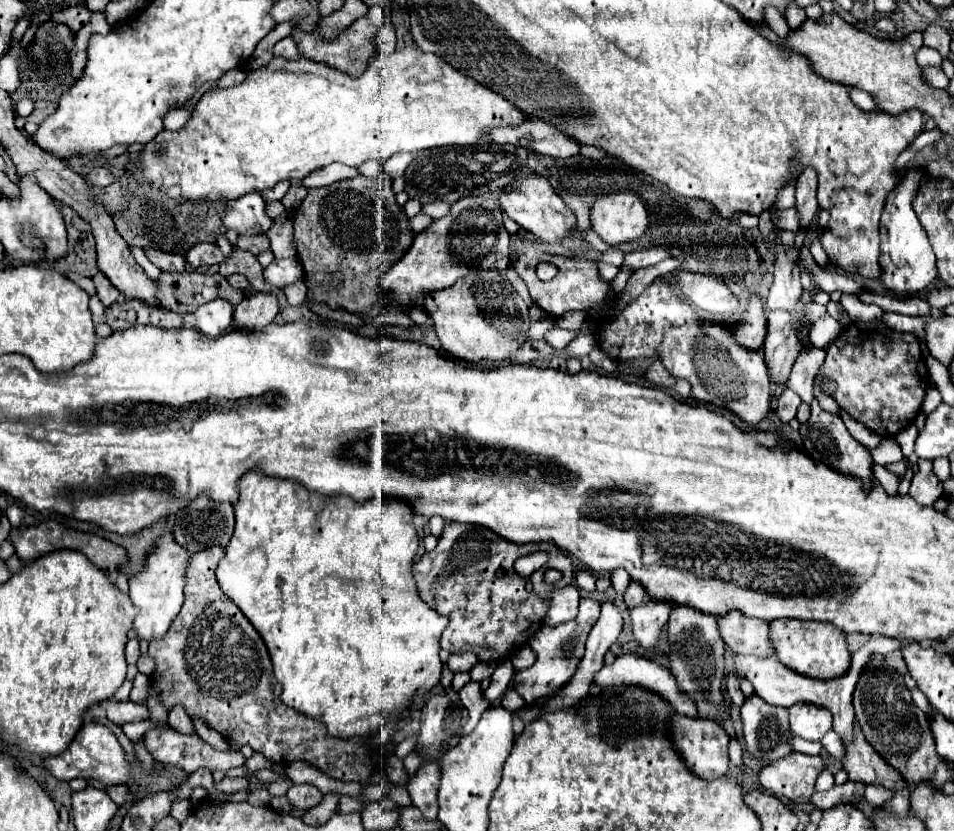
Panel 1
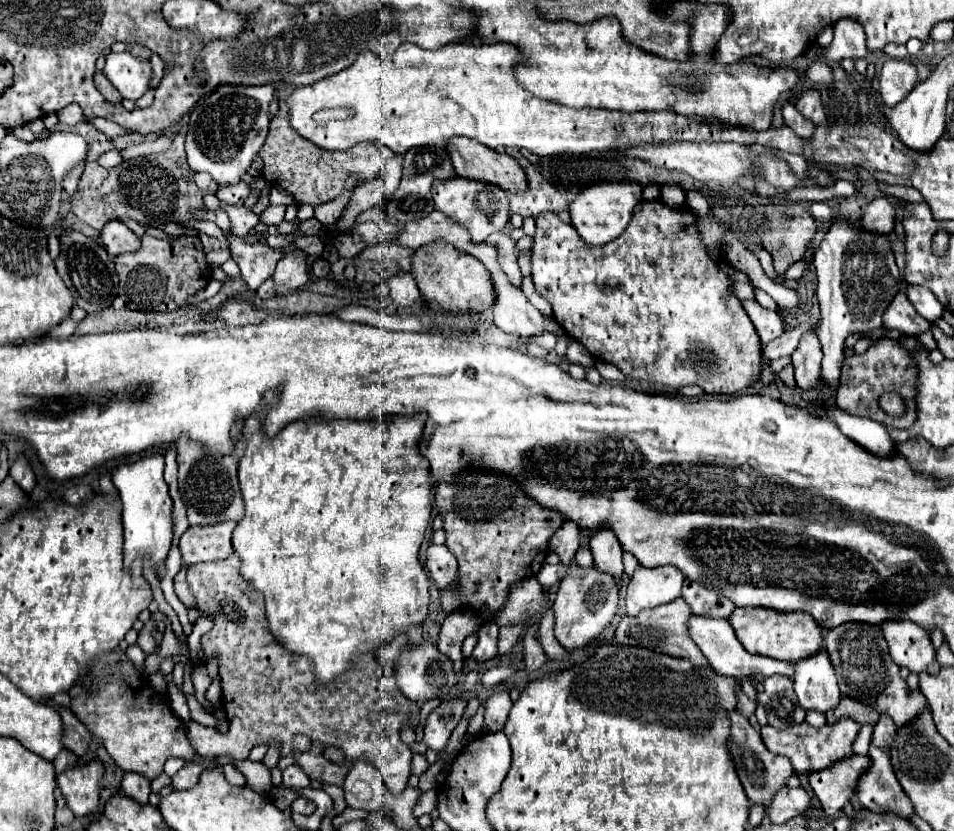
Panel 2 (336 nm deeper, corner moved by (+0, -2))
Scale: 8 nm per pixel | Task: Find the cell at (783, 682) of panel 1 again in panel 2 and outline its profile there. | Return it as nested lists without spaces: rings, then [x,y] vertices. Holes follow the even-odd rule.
[[[694,615],[690,619],[690,637],[702,649],[702,653],[706,655],[706,659],[710,661],[714,671],[724,675],[724,677],[734,677],[736,679],[736,677],[744,677],[744,675],[756,675],[756,677],[784,675],[784,677],[794,679],[792,663],[782,663],[782,661],[776,661],[776,659],[770,659],[770,657],[748,653],[742,647],[742,643],[738,643],[738,637],[734,635],[734,629],[730,627],[728,621],[722,621],[722,619],[702,619],[702,617]]]

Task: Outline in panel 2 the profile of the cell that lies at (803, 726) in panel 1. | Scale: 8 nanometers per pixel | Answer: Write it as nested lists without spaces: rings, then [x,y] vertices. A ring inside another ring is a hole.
[[[824,649],[814,659],[794,663],[794,691],[804,711],[826,713],[838,707],[838,679]]]

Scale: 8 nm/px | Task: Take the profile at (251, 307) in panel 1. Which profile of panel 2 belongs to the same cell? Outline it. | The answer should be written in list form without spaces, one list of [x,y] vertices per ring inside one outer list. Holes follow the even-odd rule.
[[[296,253],[296,255],[288,255],[284,259],[280,259],[272,281],[274,281],[274,289],[276,295],[288,295],[300,287],[304,287],[308,283],[310,275],[306,269],[306,253]]]

